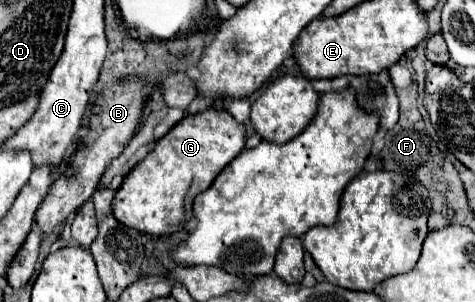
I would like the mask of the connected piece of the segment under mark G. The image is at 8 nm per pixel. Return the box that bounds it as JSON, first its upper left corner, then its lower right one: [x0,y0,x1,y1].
[112,110,246,236]

